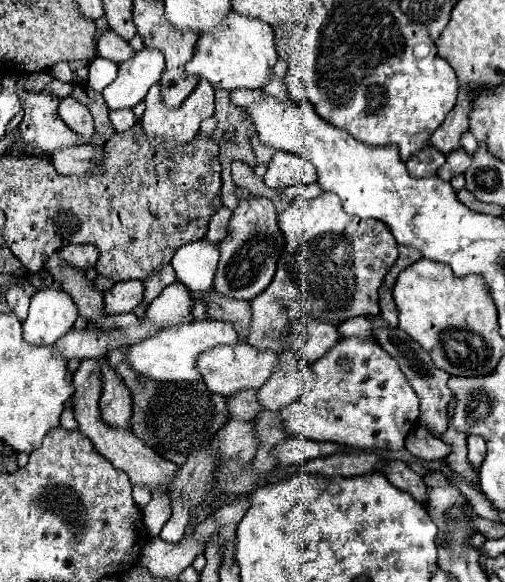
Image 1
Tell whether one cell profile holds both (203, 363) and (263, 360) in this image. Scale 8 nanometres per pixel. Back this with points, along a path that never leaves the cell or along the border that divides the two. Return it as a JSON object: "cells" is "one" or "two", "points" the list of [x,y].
{"cells":"one","points":[[240,367]]}

